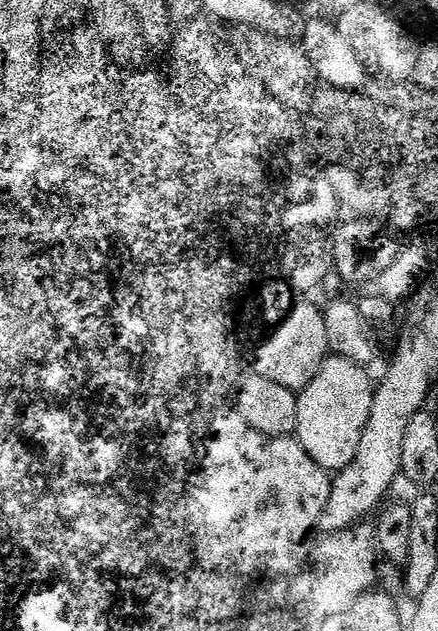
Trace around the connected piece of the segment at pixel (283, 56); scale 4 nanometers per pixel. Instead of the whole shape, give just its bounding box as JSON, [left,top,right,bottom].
[229,26,316,111]

